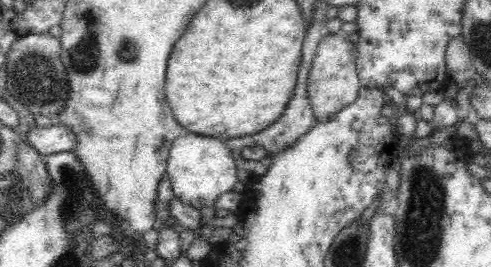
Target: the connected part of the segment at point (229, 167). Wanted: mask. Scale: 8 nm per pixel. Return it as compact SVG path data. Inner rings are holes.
M193 132L181 135L172 144L166 174L170 177L172 190L181 202L194 209L212 207L219 195L233 190L241 182L234 154L225 140Z

